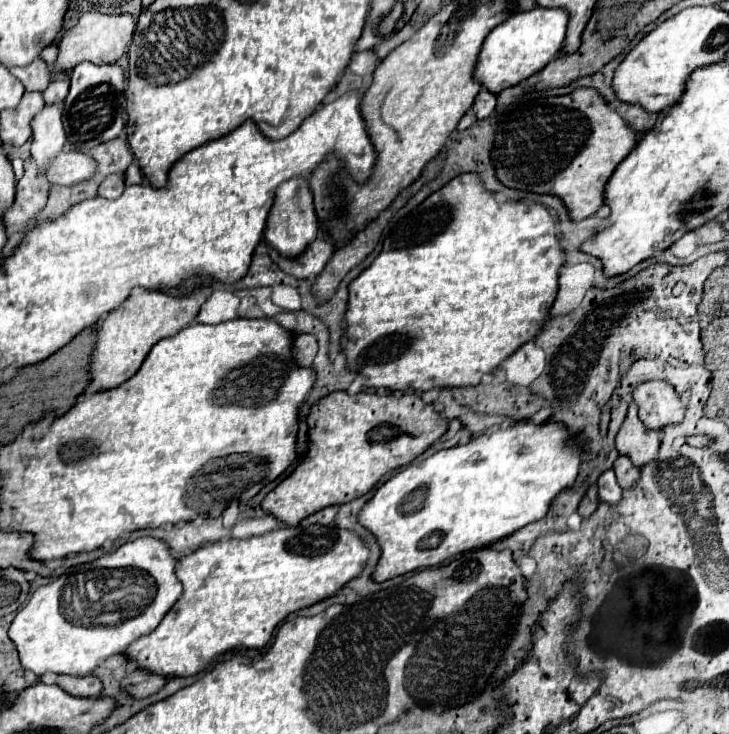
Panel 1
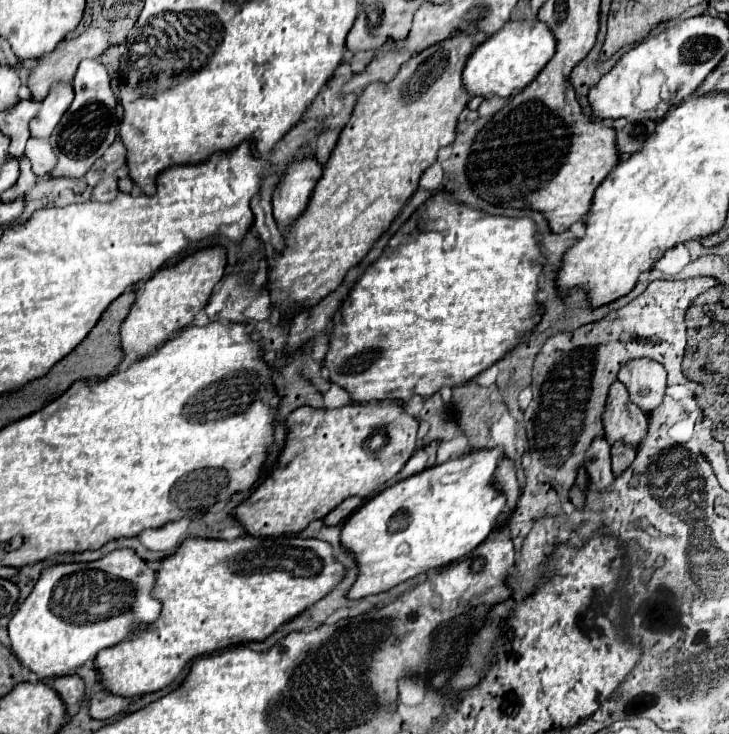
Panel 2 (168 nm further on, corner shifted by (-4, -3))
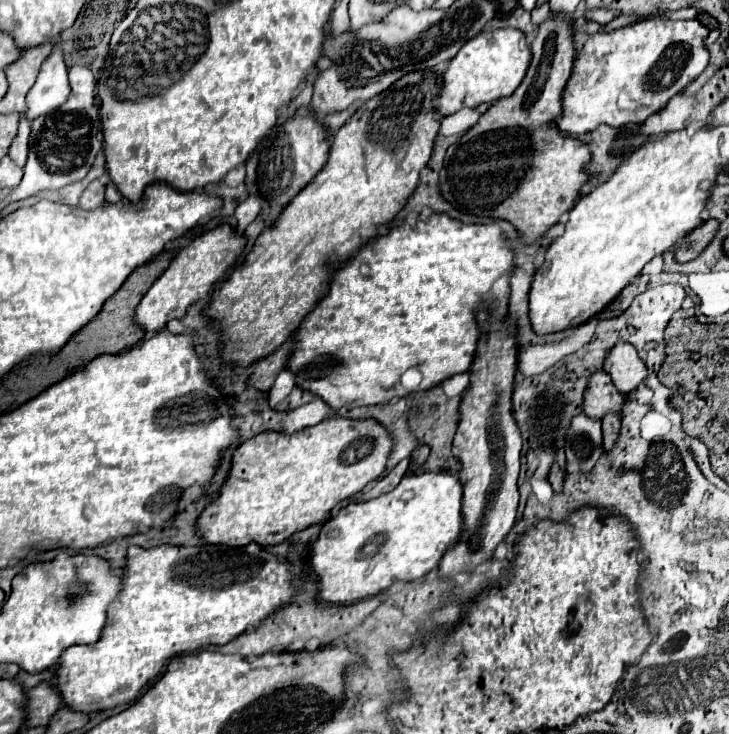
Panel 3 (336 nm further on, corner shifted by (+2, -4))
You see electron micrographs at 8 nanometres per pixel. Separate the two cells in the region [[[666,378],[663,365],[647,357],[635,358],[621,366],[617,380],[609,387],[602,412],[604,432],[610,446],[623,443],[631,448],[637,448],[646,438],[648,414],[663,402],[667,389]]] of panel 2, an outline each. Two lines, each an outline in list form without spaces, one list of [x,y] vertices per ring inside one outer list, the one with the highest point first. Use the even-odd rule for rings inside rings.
[[[647,357],[627,361],[617,375],[617,380],[626,386],[630,400],[647,414],[663,402],[666,378],[663,365]]]
[[[614,380],[609,387],[602,419],[610,446],[623,443],[637,448],[646,438],[648,414],[630,400],[628,390],[620,380]]]

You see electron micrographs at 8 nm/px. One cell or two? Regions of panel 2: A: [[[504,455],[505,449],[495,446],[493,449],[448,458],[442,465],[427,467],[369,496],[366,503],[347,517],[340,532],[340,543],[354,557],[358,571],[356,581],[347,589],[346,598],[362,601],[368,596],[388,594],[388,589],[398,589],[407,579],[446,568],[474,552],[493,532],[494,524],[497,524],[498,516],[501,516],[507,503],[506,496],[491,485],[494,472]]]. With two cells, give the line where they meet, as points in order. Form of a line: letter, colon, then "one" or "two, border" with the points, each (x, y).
A: one

